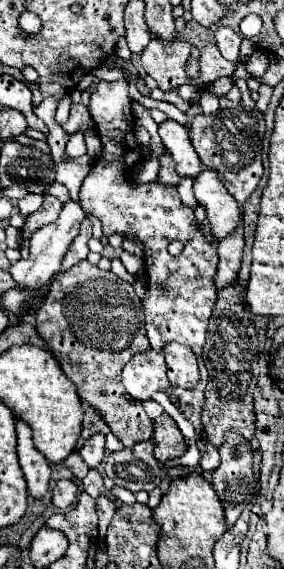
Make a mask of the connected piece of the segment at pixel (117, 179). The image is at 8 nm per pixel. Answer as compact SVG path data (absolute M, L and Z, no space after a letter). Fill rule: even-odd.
M99 82L97 90L91 94L89 114L93 118L95 130L103 144L101 160L107 164L93 164L89 176L85 178L79 202L83 210L91 212L103 222L103 236L111 236L111 232L121 234L123 238L135 238L145 246L145 266L147 266L147 288L149 292L143 298L145 308L145 328L151 348L133 356L123 370L123 386L135 400L149 400L159 390L171 390L163 360L163 346L167 342L187 342L187 346L195 352L197 364L201 370L201 380L195 390L181 390L172 387L172 393L181 400L179 410L185 418L195 426L197 434L201 434L201 410L203 410L203 390L207 384L207 370L201 358L201 348L207 336L207 322L211 318L211 310L217 300L217 288L213 284L213 276L217 270L219 256L215 246L207 242L201 234L201 226L197 226L193 210L183 206L175 186L163 186L159 180L149 184L135 184L135 164L139 164L145 154L141 144L137 144L133 136L133 112L131 98L127 92L127 82ZM173 240L187 242L179 256L171 256L167 246Z

